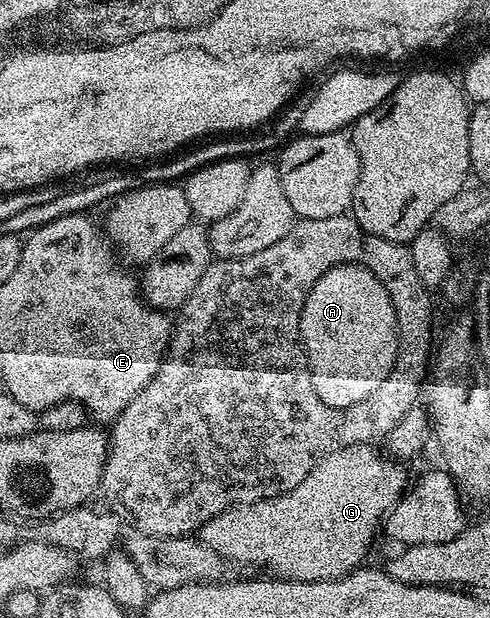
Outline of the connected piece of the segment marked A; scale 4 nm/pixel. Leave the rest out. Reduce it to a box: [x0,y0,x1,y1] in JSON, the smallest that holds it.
[301,263,397,409]

